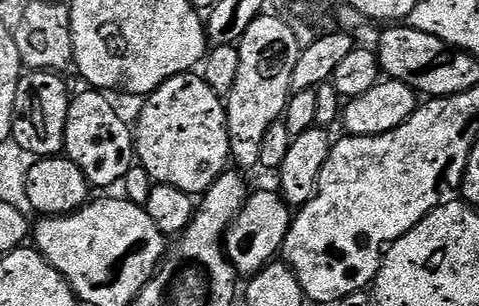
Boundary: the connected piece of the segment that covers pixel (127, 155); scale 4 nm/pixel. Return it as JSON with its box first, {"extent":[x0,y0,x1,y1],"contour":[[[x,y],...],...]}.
{"extent":[64,89,135,188],"contour":[[[96,89],[84,90],[78,95],[76,92],[70,100],[64,154],[85,174],[90,186],[97,188],[120,184],[135,165],[134,132],[109,101],[108,94]]]}

